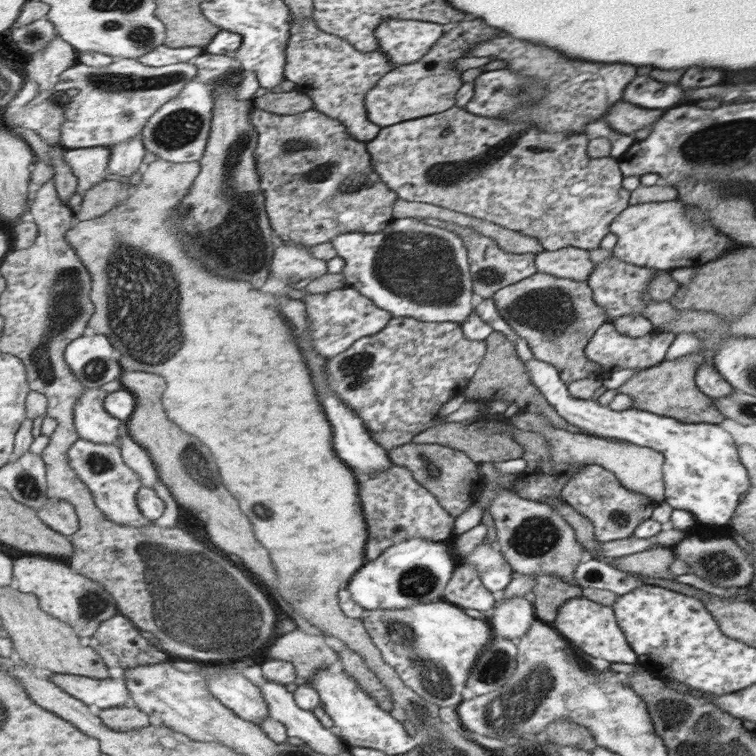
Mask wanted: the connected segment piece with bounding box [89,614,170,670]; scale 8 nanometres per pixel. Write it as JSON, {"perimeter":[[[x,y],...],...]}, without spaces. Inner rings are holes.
{"perimeter":[[[120,614],[102,624],[100,631],[90,637],[89,646],[103,656],[110,667],[118,666],[128,670],[143,665],[168,663],[170,661],[168,653],[160,647],[156,648],[152,642],[149,644],[148,638],[144,638],[140,631],[129,617]]]}

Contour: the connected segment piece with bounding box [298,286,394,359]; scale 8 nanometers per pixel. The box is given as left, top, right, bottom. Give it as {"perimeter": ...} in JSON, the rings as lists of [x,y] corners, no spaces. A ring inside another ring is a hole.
{"perimeter":[[[346,286],[326,293],[309,294],[301,300],[306,300],[312,323],[308,327],[308,336],[302,336],[302,333],[298,332],[298,340],[302,340],[302,348],[306,348],[306,344],[309,343],[310,348],[318,352],[318,356],[328,359],[348,350],[363,336],[376,335],[384,330],[389,320],[394,317],[388,310],[378,308],[364,293]]]}

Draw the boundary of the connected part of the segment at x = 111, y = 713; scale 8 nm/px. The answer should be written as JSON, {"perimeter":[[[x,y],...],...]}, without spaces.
{"perimeter":[[[134,704],[101,709],[99,715],[109,728],[118,732],[136,732],[151,726],[150,715]]]}

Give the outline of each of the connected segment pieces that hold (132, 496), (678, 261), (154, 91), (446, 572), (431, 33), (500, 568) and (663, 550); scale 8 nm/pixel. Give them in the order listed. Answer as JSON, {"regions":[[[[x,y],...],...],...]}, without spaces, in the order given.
{"regions":[[[[81,438],[70,448],[70,462],[88,488],[96,497],[97,505],[112,519],[121,525],[140,525],[146,527],[154,521],[142,512],[138,495],[145,486],[140,472],[136,472],[125,460],[121,446],[116,444],[96,444],[92,440]]],[[[678,200],[654,203],[642,203],[634,206],[629,205],[626,210],[617,216],[612,224],[612,234],[617,237],[617,245],[613,249],[613,255],[627,263],[648,267],[655,270],[673,270],[686,267],[695,267],[706,264],[714,259],[732,253],[737,244],[728,236],[720,233],[714,227],[698,228],[688,216],[686,216],[686,205]]],[[[139,59],[116,60],[110,67],[93,67],[78,62],[62,74],[60,82],[57,84],[58,91],[79,91],[78,96],[72,99],[66,108],[68,120],[65,122],[62,143],[66,148],[96,148],[96,147],[118,147],[135,140],[138,136],[143,136],[143,132],[149,121],[166,104],[175,100],[186,90],[186,85],[199,75],[199,68],[195,64],[182,62],[180,64],[170,64],[170,66],[150,66],[144,64]]],[[[412,538],[395,544],[380,558],[369,561],[366,568],[353,575],[347,590],[352,600],[366,611],[401,610],[416,604],[441,602],[457,566],[458,558],[451,550],[450,541]]],[[[386,19],[374,29],[377,50],[393,61],[394,68],[420,60],[444,34],[441,24],[410,19]]],[[[485,539],[461,560],[476,565],[485,588],[495,595],[503,592],[515,577],[513,568],[508,564],[497,544],[486,544]]],[[[658,546],[636,554],[616,557],[614,563],[622,571],[674,581],[677,576],[670,571],[670,564],[676,560],[677,555],[673,548]]]]}

